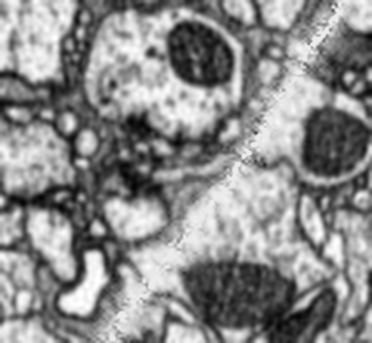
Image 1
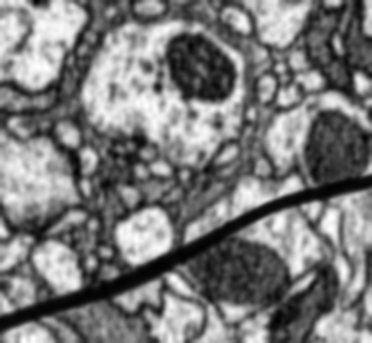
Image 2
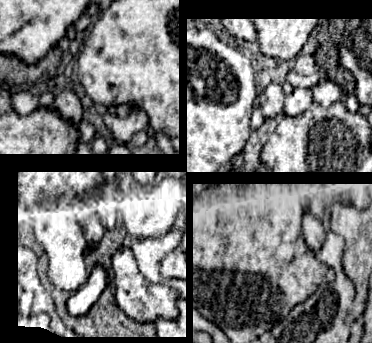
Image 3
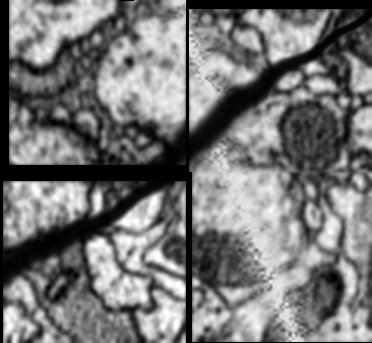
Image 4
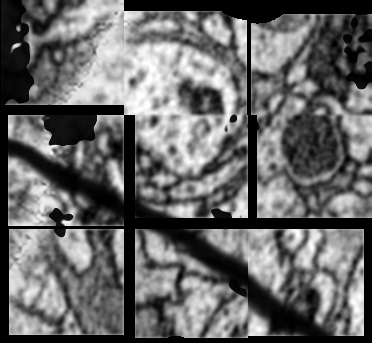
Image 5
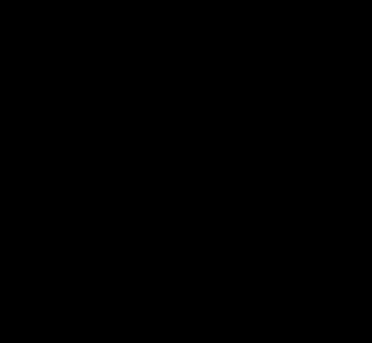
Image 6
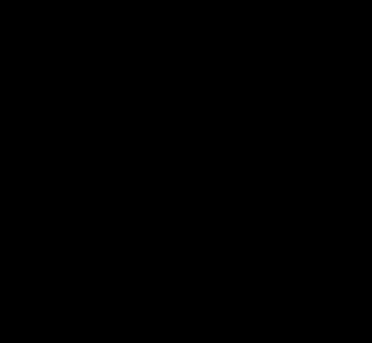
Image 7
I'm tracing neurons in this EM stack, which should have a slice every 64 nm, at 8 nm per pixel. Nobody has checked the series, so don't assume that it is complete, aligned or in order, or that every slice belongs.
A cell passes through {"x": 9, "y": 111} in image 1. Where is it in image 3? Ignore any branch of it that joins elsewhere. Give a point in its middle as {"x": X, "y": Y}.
{"x": 23, "y": 101}

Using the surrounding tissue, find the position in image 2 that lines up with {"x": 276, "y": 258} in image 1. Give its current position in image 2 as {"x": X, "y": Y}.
{"x": 275, "y": 237}

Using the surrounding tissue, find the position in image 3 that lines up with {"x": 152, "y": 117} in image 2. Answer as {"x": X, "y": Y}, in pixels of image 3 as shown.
{"x": 148, "y": 86}

